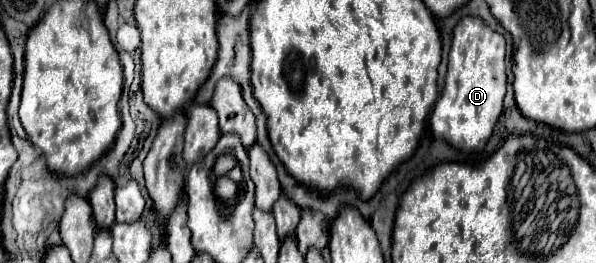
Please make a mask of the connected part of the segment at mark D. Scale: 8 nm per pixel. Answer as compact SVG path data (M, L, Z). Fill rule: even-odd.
M462 17L454 27L452 49L448 55L448 73L442 95L432 111L430 127L434 135L446 137L460 151L484 149L502 113L506 95L504 49L504 37L492 31L480 17Z

